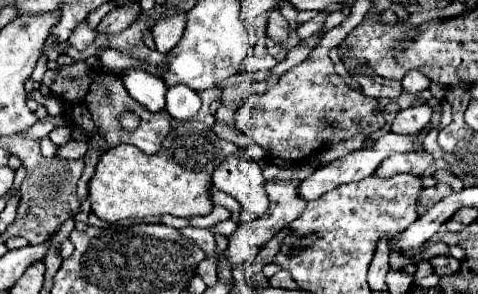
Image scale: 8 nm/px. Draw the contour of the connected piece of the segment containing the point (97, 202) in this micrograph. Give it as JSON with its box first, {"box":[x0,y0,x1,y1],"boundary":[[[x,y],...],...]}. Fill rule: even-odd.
{"box":[88,121,238,221],"boundary":[[[188,121],[174,127],[162,147],[154,155],[142,153],[134,145],[112,147],[100,155],[96,171],[88,181],[88,199],[92,213],[102,221],[120,221],[130,217],[150,215],[176,215],[194,217],[208,215],[212,201],[208,197],[208,185],[218,163],[238,151],[238,145],[216,137],[208,125]]]}

